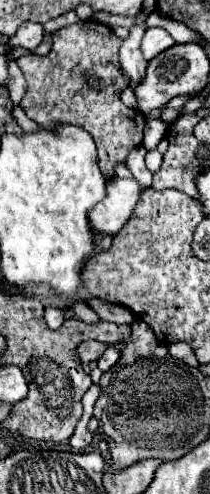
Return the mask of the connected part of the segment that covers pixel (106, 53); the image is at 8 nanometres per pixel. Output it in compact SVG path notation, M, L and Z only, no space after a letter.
M97 20L77 22L53 36L53 48L47 56L27 54L17 60L27 78L27 94L21 100L25 114L41 128L75 124L85 128L99 150L99 166L109 180L115 166L125 162L127 154L143 142L145 118L119 100L119 92L129 86L129 76L119 66L121 38Z

